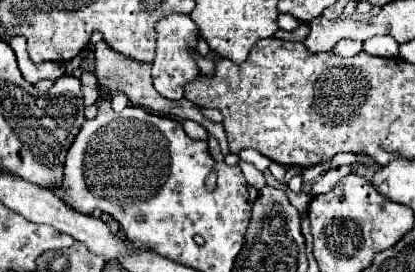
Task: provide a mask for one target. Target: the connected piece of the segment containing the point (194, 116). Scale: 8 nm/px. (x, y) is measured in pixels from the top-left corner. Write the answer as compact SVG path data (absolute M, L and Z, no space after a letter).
M97 42L95 44L95 74L99 78L99 84L101 88L113 92L113 90L123 90L127 96L129 96L129 102L131 104L137 104L137 106L143 106L155 114L161 114L161 116L177 116L179 120L195 120L199 124L203 124L210 135L214 136L220 145L222 154L229 154L229 146L226 133L222 123L209 122L207 118L203 118L201 114L201 108L195 106L193 102L189 100L179 100L179 102L171 102L167 98L163 98L153 82L151 82L151 66L149 64L139 64L135 60L129 60L117 52L113 52L105 42Z

